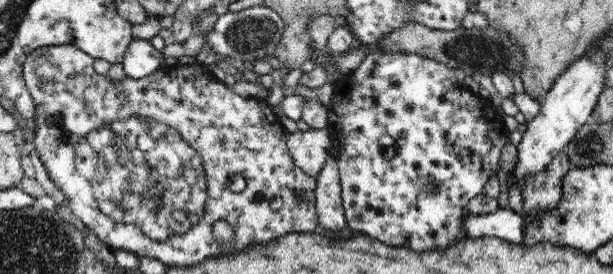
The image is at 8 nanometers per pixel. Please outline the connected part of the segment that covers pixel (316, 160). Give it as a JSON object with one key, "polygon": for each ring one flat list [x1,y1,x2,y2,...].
{"polygon":[[328,128,308,129,305,133,295,130,288,137,288,149,292,159,308,177,316,181,329,159,328,149,331,145]]}

